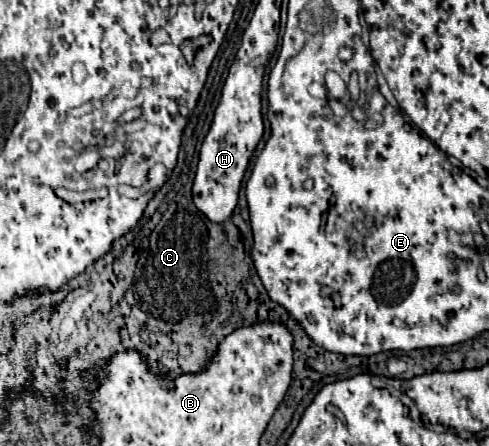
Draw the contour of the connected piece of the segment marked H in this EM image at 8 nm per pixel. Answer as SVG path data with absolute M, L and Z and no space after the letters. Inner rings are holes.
M243 32L243 44L225 80L219 108L215 110L213 124L201 146L199 168L193 182L193 202L211 222L225 222L233 214L239 198L241 180L249 166L249 158L263 136L263 118L261 118L263 74L265 66L275 54L275 48L277 48L277 32Z

